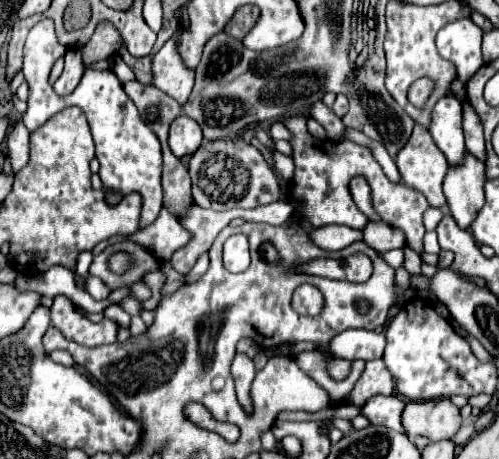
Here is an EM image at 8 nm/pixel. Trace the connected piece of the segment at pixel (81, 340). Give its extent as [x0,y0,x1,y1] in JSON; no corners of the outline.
[51,296,117,346]

